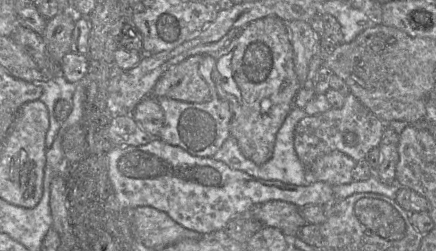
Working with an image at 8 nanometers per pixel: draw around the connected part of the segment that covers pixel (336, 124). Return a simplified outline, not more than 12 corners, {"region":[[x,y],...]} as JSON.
{"region":[[349,93],[341,108],[298,122],[307,169],[340,151],[358,162],[379,147],[383,121]]}

